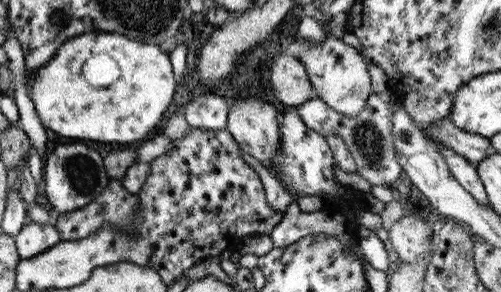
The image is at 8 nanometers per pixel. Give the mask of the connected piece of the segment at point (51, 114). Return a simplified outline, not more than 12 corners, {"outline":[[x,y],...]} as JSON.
{"outline":[[107,32],[25,69],[45,128],[145,139],[178,85],[159,45]]}

